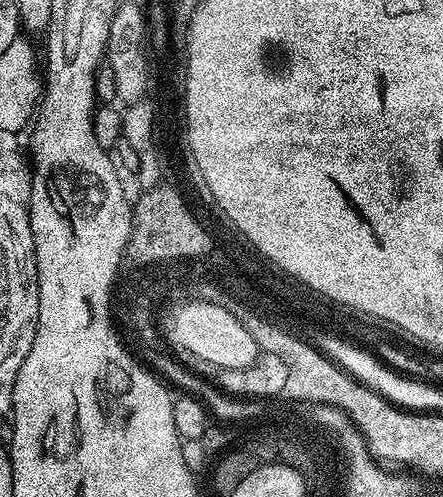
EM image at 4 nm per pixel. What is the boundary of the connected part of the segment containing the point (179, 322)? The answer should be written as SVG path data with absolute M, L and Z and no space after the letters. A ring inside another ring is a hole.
M184 300L172 304L167 318L163 321L162 332L183 353L192 353L209 363L217 363L217 367L233 367L244 369L254 365L261 356L259 342L233 314L221 305L213 302Z

